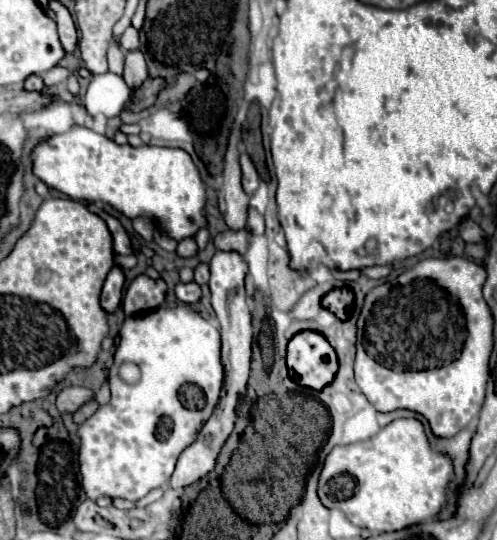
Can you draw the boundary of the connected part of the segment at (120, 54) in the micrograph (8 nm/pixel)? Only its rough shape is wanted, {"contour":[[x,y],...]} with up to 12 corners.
{"contour":[[116,43],[108,49],[112,73],[122,75],[124,51]]}

